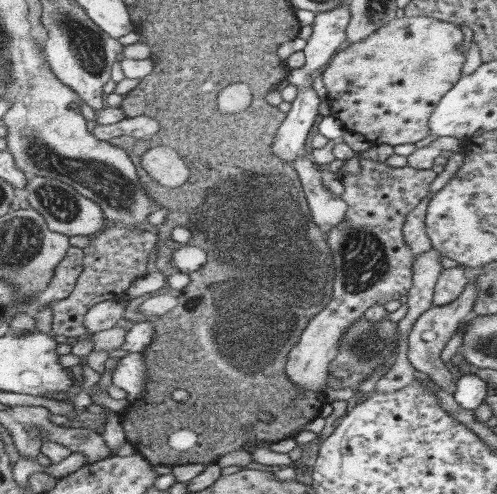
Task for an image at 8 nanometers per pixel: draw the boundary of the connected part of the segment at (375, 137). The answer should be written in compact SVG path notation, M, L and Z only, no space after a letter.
M405 16L403 18L396 17L382 28L379 28L376 32L373 32L370 36L365 38L365 40L361 40L356 44L350 44L348 48L338 52L338 54L330 60L326 70L322 73L322 82L328 91L327 100L330 102L329 105L332 110L333 118L342 121L347 133L362 134L362 136L366 137L368 142L371 142L373 145L382 146L387 150L391 149L393 146L415 144L418 140L424 140L424 138L430 136L430 127L428 127L428 124L432 112L436 109L436 105L440 103L440 100L462 77L463 64L466 61L467 55L459 50L463 38L464 34L460 27L451 22L444 22L443 20L438 20L430 16Z

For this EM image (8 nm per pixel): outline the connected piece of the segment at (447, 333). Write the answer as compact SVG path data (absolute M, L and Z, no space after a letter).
M475 271L469 273L470 281L464 290L452 301L444 306L430 307L412 325L408 336L408 360L419 372L426 373L435 384L439 384L444 391L452 391L454 384L454 369L441 359L441 352L447 342L457 334L460 322L468 321L475 317L472 307L477 295L477 282L475 282Z

